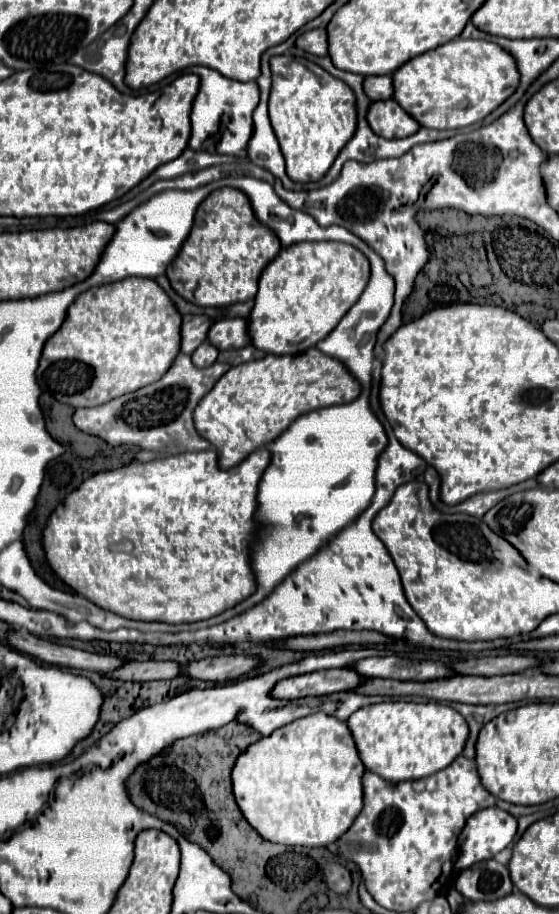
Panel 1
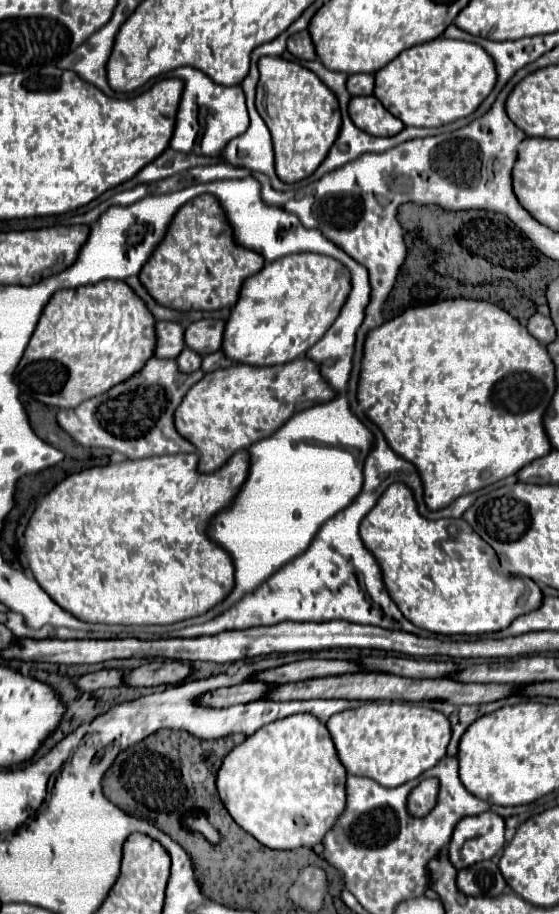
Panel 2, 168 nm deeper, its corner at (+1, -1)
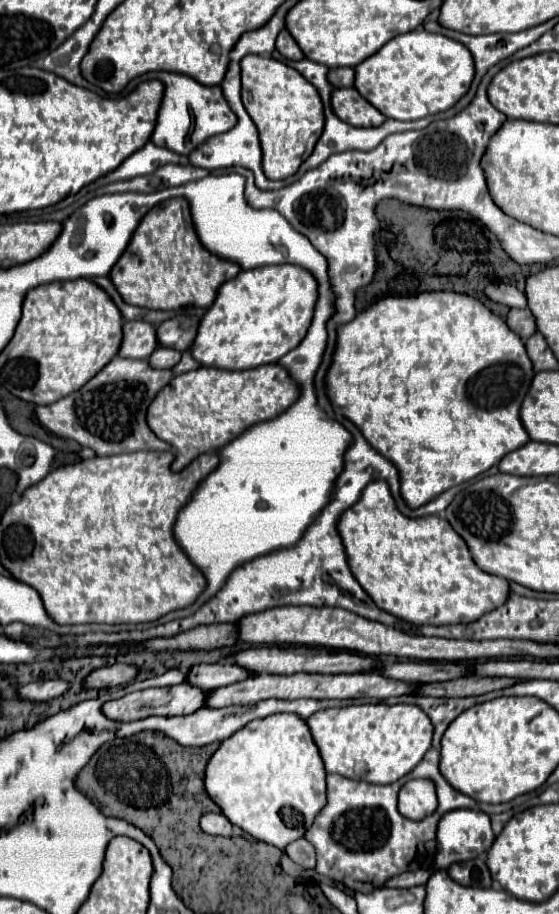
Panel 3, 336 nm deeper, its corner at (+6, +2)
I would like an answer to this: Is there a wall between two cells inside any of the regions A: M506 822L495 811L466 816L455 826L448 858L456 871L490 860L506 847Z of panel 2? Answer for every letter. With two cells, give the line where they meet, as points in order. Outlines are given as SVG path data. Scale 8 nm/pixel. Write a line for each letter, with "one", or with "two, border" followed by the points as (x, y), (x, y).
A: one

